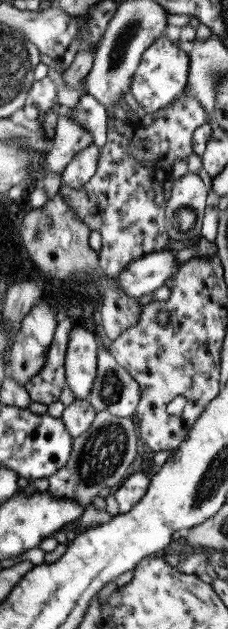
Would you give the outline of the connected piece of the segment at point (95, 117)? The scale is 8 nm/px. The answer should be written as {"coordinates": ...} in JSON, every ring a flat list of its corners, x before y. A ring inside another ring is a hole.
{"coordinates":[[83,93,71,115,65,116,77,120,91,134,98,151,103,147,106,142,106,111,92,95]]}

